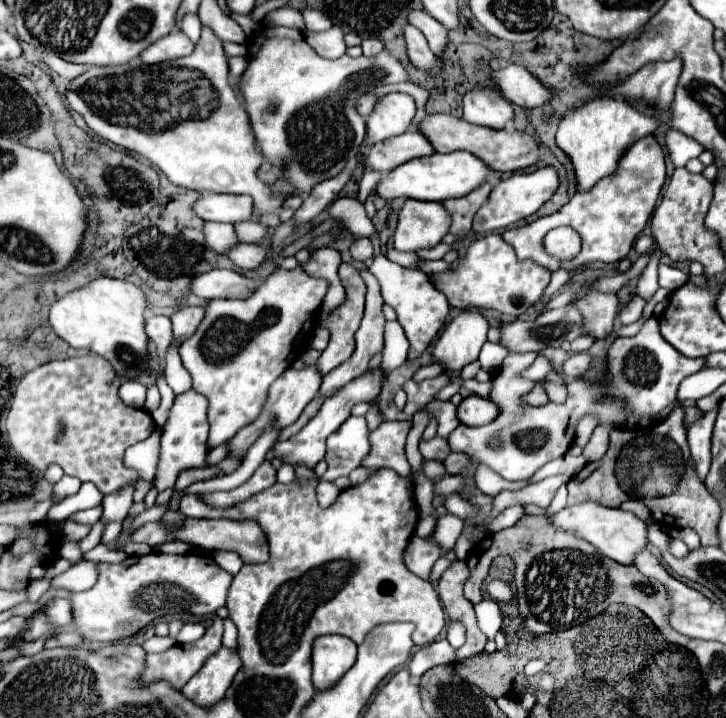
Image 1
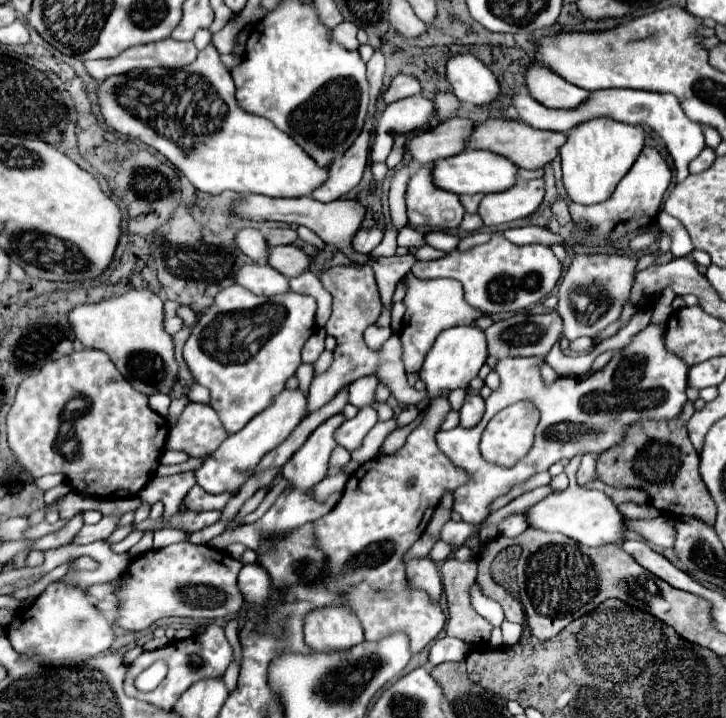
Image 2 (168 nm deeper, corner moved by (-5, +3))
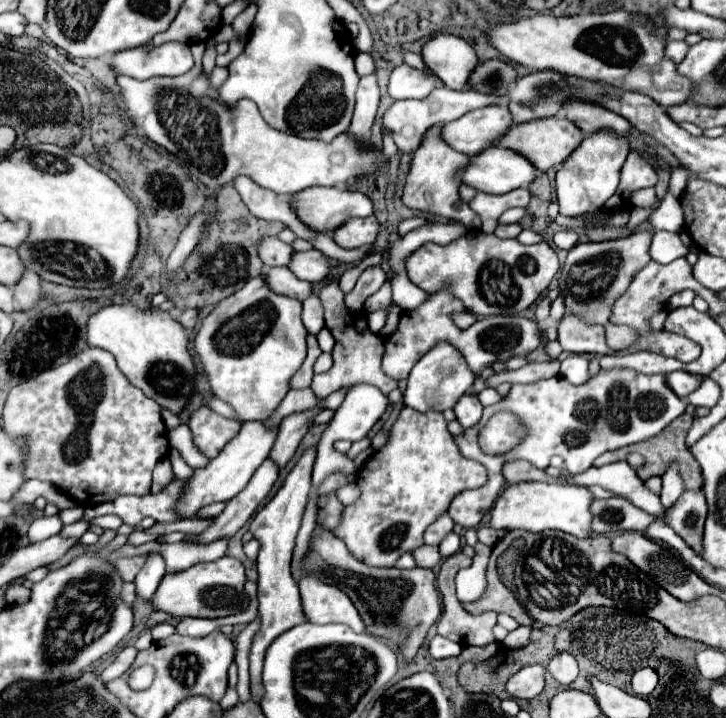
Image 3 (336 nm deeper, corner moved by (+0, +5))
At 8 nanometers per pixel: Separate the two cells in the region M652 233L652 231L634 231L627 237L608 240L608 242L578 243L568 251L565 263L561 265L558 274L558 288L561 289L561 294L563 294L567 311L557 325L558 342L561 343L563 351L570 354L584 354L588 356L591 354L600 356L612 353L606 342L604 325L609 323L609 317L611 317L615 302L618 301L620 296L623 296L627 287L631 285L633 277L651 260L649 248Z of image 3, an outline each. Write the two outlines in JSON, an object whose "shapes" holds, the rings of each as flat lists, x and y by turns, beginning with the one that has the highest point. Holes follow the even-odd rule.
{"shapes":[[[634,231,621,239,578,243,571,248,558,274,558,288,563,294,566,311,580,318,584,324,608,324,615,302,631,285,633,277,651,260,649,248,652,233]],[[565,313,557,325,558,342,570,354,607,355,612,353,606,342,604,325,588,325,571,313]]]}

